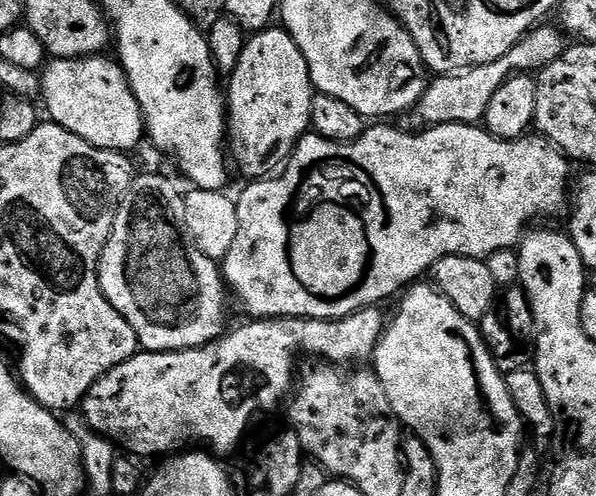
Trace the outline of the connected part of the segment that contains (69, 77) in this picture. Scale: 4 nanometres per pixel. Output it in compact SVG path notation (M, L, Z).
M97 54L95 56L81 56L78 60L58 60L53 59L51 63L43 69L42 72L42 101L48 107L51 123L60 124L63 128L69 128L74 134L78 134L78 138L82 138L87 144L93 144L95 148L105 148L111 152L123 152L125 154L131 153L131 148L136 148L140 144L140 139L143 141L146 136L146 129L144 126L144 115L138 106L138 102L134 98L132 88L128 85L128 79L124 76L124 70L120 67L115 59L107 60L107 55Z

